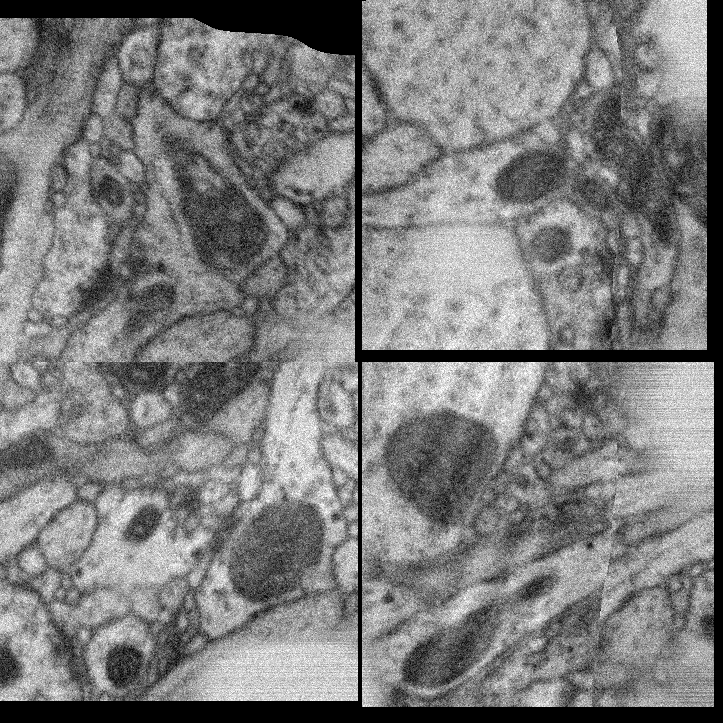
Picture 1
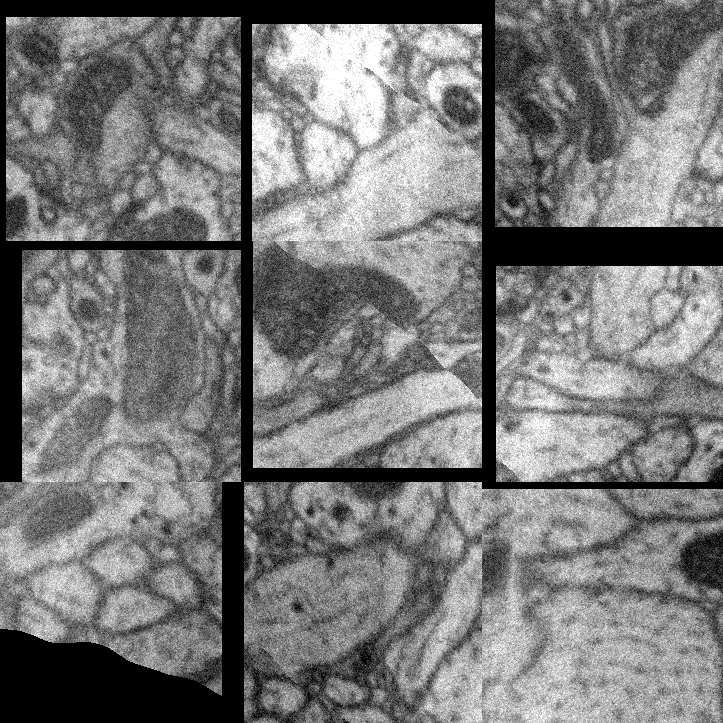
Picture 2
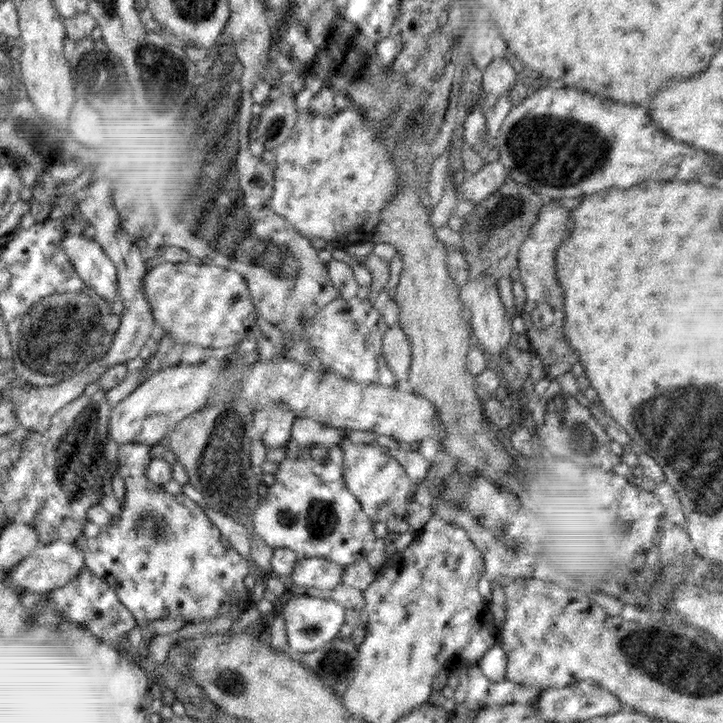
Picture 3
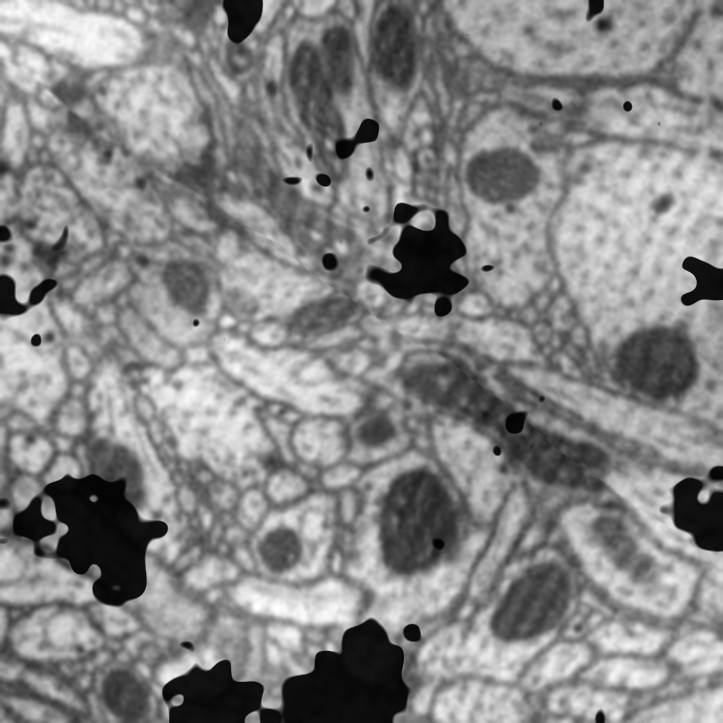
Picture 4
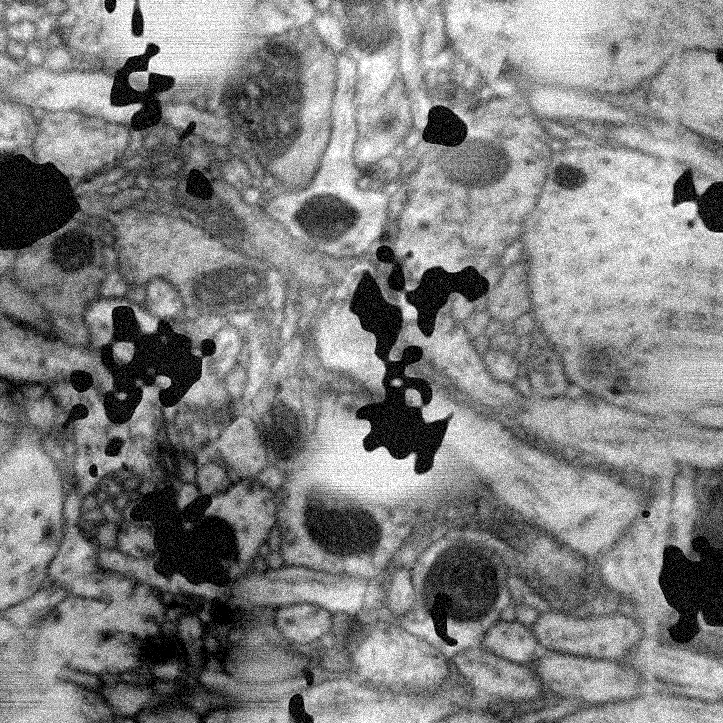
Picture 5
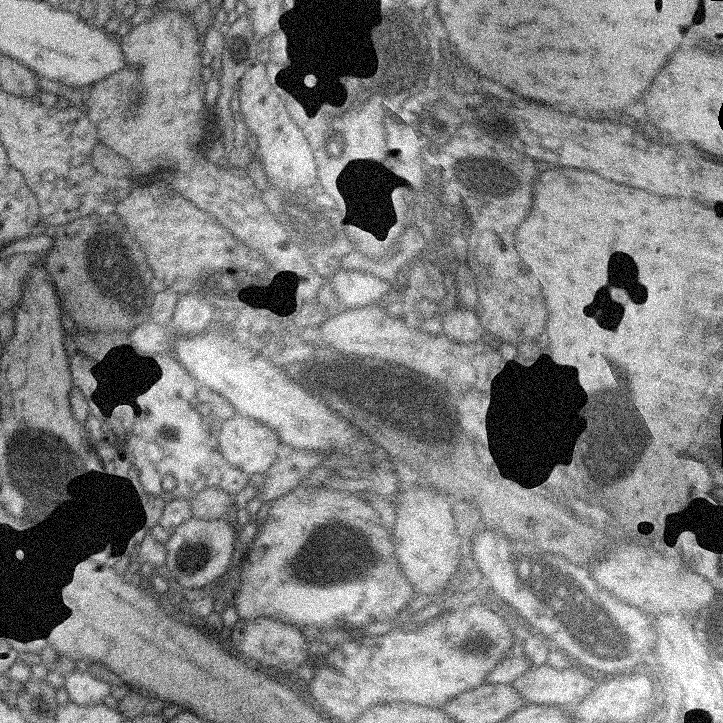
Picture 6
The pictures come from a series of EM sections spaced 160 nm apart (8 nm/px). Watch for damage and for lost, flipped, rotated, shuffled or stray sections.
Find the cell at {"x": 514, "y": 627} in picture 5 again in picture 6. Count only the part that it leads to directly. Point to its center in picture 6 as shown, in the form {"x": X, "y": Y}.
{"x": 489, "y": 704}

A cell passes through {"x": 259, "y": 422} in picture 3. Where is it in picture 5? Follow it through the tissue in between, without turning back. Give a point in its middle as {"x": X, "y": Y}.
{"x": 163, "y": 300}

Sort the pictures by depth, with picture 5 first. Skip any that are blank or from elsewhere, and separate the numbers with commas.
5, 4, 6, 1, 2, 3

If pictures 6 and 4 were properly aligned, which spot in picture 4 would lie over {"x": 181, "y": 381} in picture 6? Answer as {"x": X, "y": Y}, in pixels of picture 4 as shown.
{"x": 241, "y": 397}

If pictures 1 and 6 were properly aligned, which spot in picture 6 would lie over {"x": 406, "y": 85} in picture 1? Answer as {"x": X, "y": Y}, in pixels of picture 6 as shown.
{"x": 617, "y": 54}

